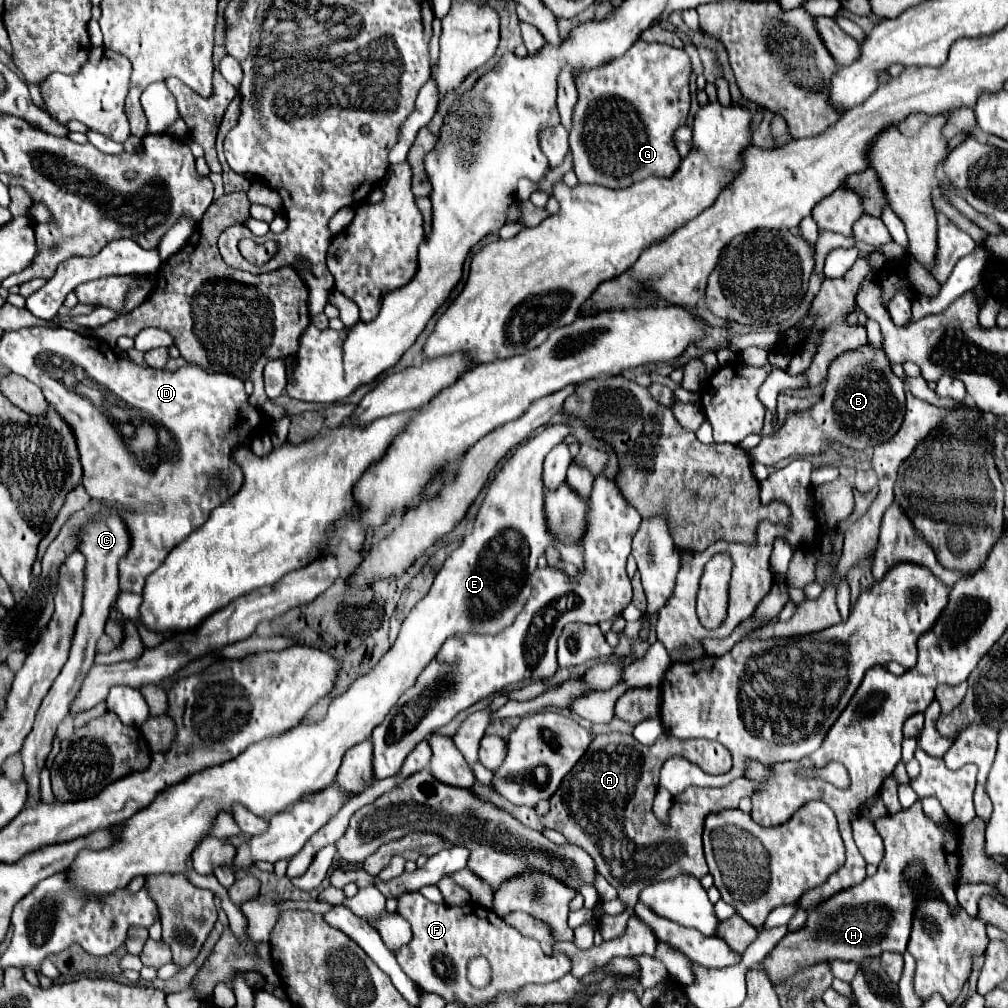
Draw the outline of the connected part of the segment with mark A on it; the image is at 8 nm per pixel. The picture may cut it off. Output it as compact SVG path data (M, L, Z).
M606 733L596 735L584 757L560 783L558 791L550 799L550 811L538 817L534 809L524 805L512 805L492 785L474 783L476 793L488 793L488 801L504 807L516 815L526 827L542 831L544 827L560 831L570 843L582 847L596 861L598 873L618 891L618 897L626 903L626 911L632 915L636 895L656 883L674 879L678 875L694 875L702 879L708 875L708 865L702 853L702 827L708 813L720 812L724 807L738 807L742 797L750 797L758 787L750 779L734 779L724 787L690 787L682 795L674 797L670 809L670 825L664 829L652 813L652 801L658 785L658 771L662 763L674 755L680 755L696 763L708 773L726 773L732 767L730 751L710 739L680 741L662 733L654 745L642 745L634 735Z

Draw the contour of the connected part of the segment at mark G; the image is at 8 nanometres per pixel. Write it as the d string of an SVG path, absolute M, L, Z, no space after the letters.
M638 39L622 57L576 75L578 101L572 113L570 153L580 183L594 183L608 189L626 189L646 177L672 177L680 167L680 153L674 143L678 127L686 125L690 111L690 59L684 49Z

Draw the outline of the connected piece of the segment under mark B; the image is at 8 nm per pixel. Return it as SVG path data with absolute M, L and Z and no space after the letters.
M870 343L846 351L830 365L830 377L826 379L824 397L808 411L788 415L782 429L772 439L762 439L758 447L747 451L752 463L764 463L772 467L780 459L790 455L818 455L828 445L824 439L838 439L862 451L868 443L876 445L890 439L904 419L904 383L894 375L890 359L882 347Z

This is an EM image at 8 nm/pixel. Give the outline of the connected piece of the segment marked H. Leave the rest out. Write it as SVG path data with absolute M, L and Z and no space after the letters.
M916 801L906 811L878 817L874 827L882 835L886 847L886 855L880 861L876 875L866 877L860 885L834 893L832 897L812 905L806 911L806 925L781 939L768 959L764 959L764 965L760 965L760 969L774 985L784 983L792 975L818 965L824 959L860 961L884 951L904 953L918 895L912 891L912 887L906 887L902 871L914 859L926 863L926 867L932 871L932 887L938 887L944 899L948 899L950 905L956 905L956 875L960 871L960 827L954 821L946 819L936 823L924 813L922 803Z

